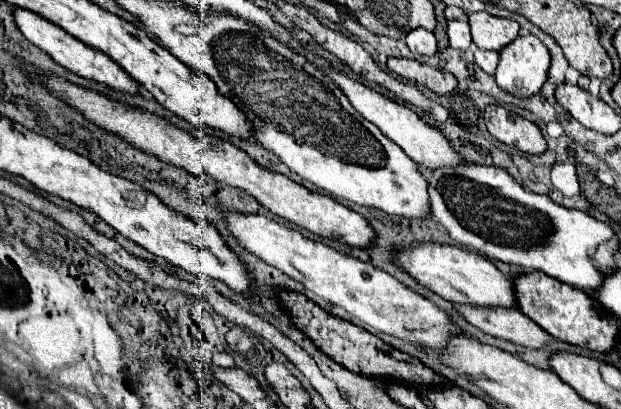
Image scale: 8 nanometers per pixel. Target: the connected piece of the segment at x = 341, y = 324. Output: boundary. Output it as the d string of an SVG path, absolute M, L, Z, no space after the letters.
M279 290L277 298L281 302L281 310L291 318L291 322L295 324L295 328L299 328L303 334L307 334L313 344L327 354L329 358L333 358L337 364L345 366L347 370L355 372L355 374L363 374L363 376L373 376L373 378L385 378L385 380L407 380L409 384L415 382L419 386L437 386L441 382L447 382L445 378L437 376L435 372L431 372L427 366L423 366L417 358L407 356L391 346L387 346L383 340L375 338L373 334L369 334L367 330L341 320L329 312L325 312L323 308L319 308L315 302L311 302L307 296L299 294L299 292L291 292L291 290Z

